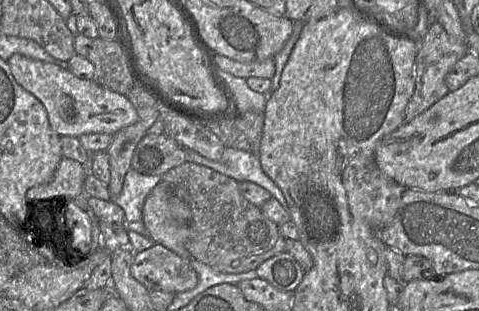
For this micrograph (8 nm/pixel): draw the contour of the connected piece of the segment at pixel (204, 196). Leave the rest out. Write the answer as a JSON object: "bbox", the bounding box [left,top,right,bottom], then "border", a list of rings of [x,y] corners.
{"bbox":[161,161,286,274],"border":[[[186,161],[163,174],[161,180],[169,183],[175,195],[190,207],[190,234],[185,246],[191,259],[222,273],[238,274],[256,271],[264,261],[286,250],[286,238],[281,234],[279,225],[265,217],[259,207],[241,194],[238,182],[233,178],[209,167]]]}

